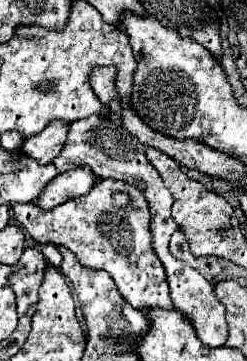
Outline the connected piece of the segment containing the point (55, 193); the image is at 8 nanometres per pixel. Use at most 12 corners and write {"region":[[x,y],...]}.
{"region":[[91,167],[59,173],[35,199],[43,209],[87,195],[99,177]]}

